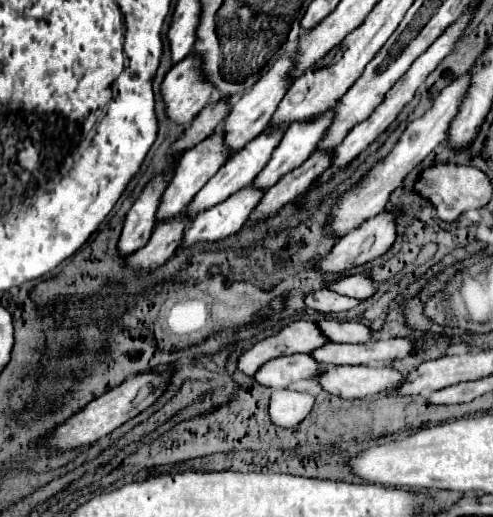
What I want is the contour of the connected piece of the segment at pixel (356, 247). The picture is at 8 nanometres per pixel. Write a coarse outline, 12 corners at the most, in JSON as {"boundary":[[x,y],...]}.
{"boundary":[[380,213],[340,239],[320,261],[344,271],[384,255],[396,239],[394,213]]}

